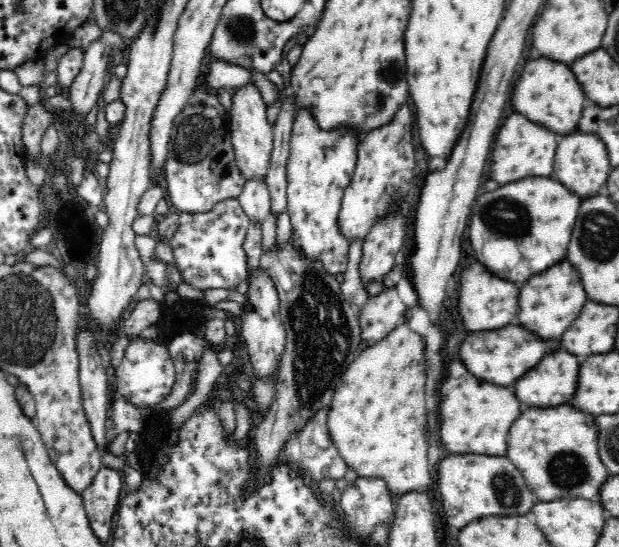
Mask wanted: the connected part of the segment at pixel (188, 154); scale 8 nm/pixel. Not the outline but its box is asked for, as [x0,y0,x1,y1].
[164,83,246,213]

